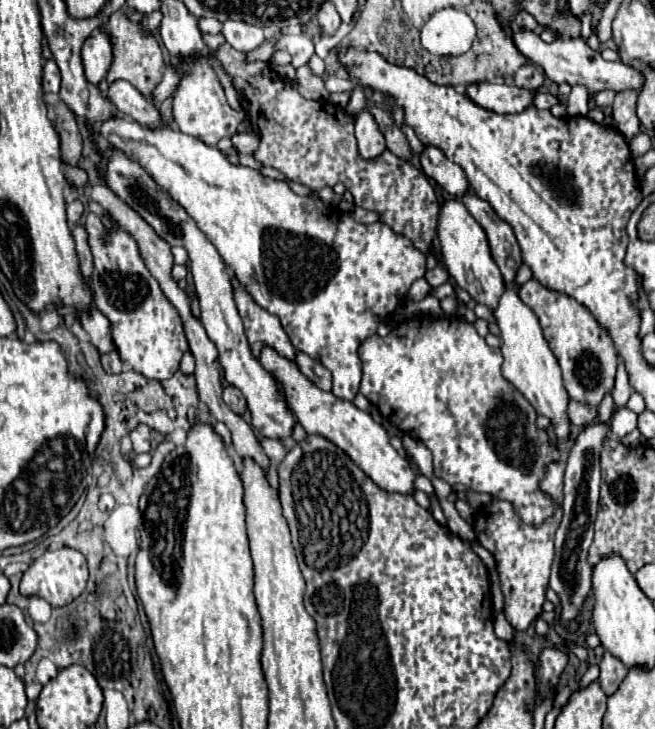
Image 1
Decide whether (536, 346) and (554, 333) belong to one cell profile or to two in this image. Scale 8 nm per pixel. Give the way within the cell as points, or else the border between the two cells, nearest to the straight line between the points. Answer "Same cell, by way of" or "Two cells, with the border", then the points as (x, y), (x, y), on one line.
Two cells, with the border (518, 294), (521, 300), (533, 310), (535, 316), (539, 319), (543, 336), (561, 367), (562, 379), (566, 391), (569, 393), (570, 400)

